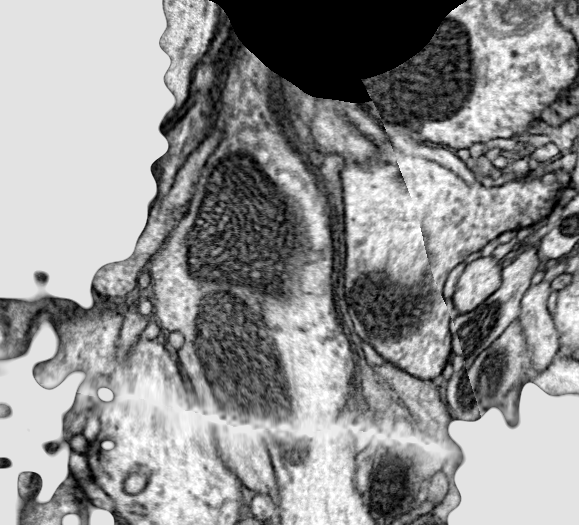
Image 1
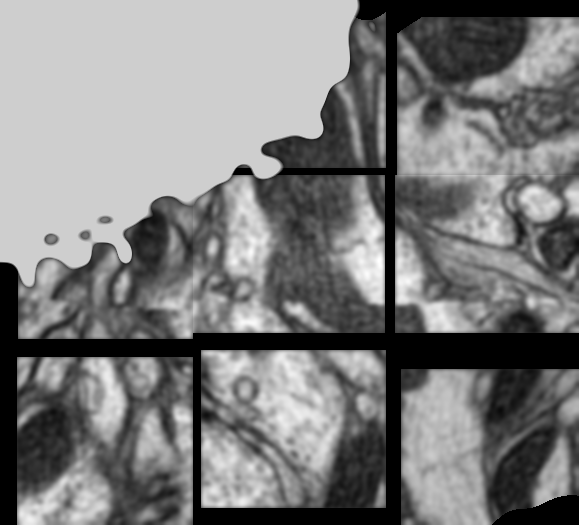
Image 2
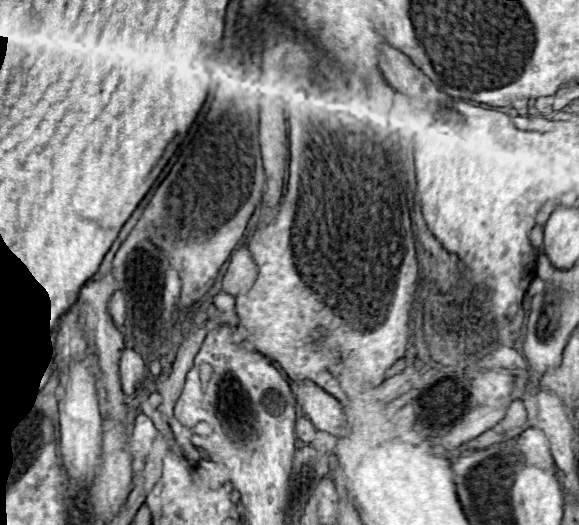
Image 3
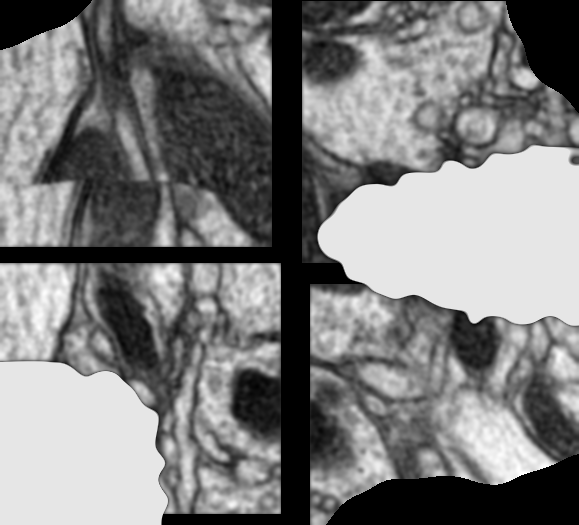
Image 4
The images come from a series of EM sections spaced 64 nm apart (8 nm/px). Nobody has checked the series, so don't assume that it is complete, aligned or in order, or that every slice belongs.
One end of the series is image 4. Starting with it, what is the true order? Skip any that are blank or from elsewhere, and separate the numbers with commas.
4, 3, 2, 1

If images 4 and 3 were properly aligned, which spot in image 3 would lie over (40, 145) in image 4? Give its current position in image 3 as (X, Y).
(169, 120)

